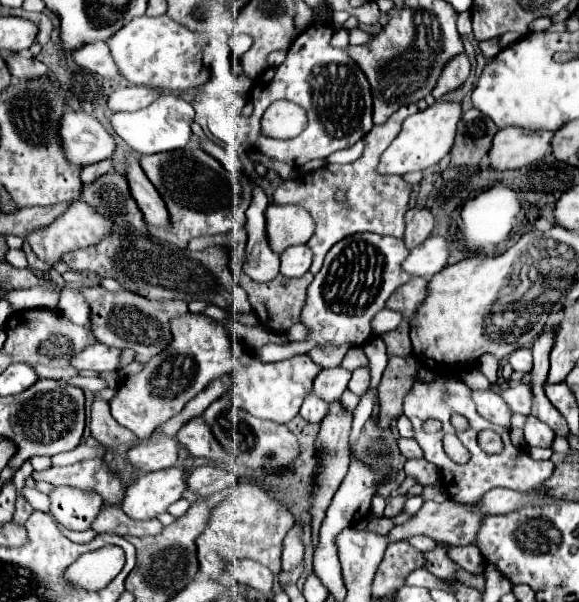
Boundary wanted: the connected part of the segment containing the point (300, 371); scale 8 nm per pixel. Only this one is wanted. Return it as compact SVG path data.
M203 313L173 317L171 333L171 343L161 353L157 353L157 357L151 357L143 371L125 377L115 397L109 401L115 421L133 431L139 439L149 437L157 425L177 415L187 401L191 401L211 381L223 375L235 375L231 389L225 393L235 409L245 409L259 419L287 423L299 413L299 407L309 393L315 375L321 371L321 367L315 365L309 355L293 355L291 359L277 363L263 363L253 355L235 357L235 339L231 333L221 321L215 321Z

